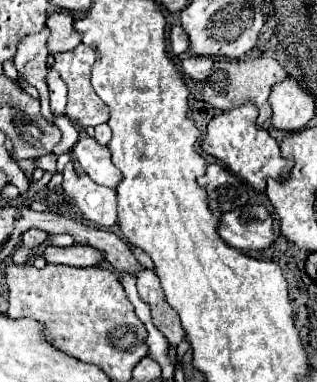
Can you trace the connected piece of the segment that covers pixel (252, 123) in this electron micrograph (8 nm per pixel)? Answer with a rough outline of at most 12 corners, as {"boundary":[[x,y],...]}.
{"boundary":[[254,103],[220,113],[200,147],[264,193],[288,169]]}

